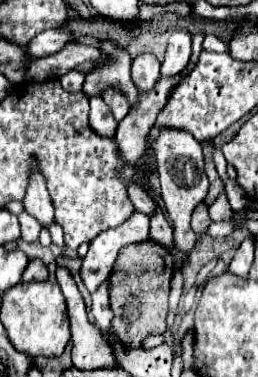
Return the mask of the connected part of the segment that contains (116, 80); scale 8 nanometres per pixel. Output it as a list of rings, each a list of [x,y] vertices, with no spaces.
[[[103,42],[101,52],[111,54],[113,62],[111,64],[97,62],[97,68],[85,76],[83,92],[87,96],[93,96],[93,94],[99,94],[99,90],[107,90],[109,86],[117,86],[117,88],[125,90],[125,96],[129,98],[131,106],[135,106],[139,90],[131,82],[131,74],[129,74],[131,58],[127,56],[125,50],[121,50],[119,46],[115,46],[111,42]]]

